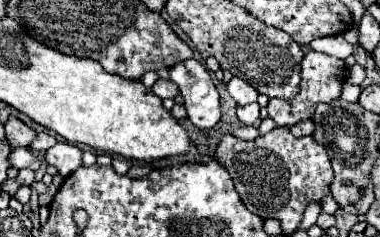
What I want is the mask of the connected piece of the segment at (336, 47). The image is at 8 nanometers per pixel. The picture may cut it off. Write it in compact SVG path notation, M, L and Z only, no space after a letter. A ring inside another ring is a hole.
M344 34L338 36L326 36L326 38L316 38L314 42L310 42L310 48L316 52L324 52L336 58L348 58L352 54L352 46L344 40Z

